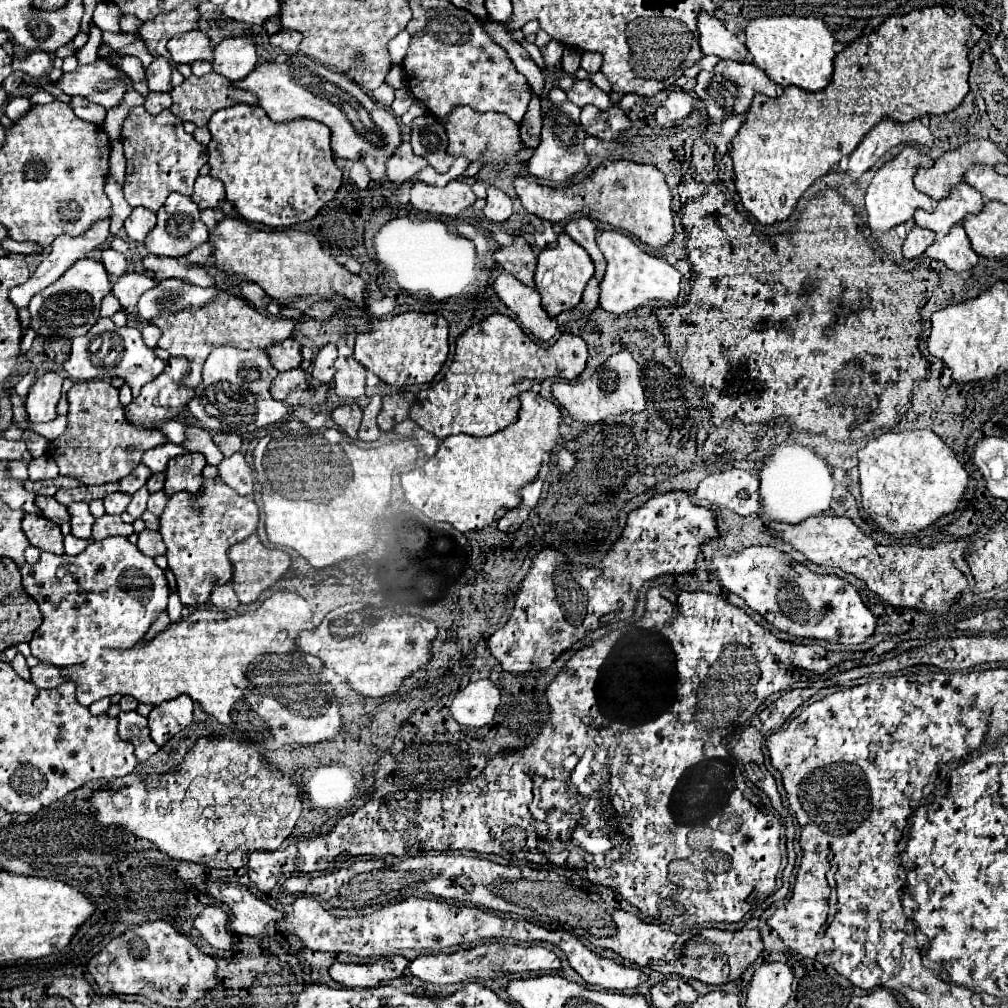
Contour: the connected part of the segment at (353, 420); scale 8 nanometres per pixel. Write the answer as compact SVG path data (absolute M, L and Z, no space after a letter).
M343 404L339 408L335 408L331 412L333 422L349 436L349 438L357 438L357 430L359 430L359 422L361 422L361 408L357 404Z

